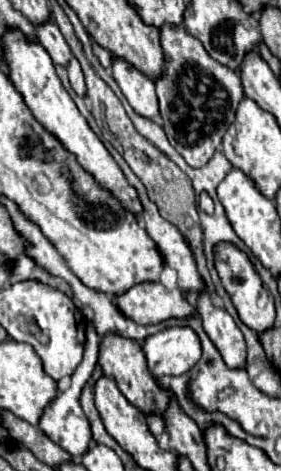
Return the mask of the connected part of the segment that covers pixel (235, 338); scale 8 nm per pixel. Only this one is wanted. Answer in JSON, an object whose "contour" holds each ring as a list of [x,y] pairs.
{"contour":[[[203,292],[197,302],[197,312],[203,320],[203,328],[215,348],[219,350],[223,362],[237,370],[237,368],[247,368],[247,346],[241,330],[233,322],[233,318],[221,310],[215,308],[209,300],[209,294]]]}

